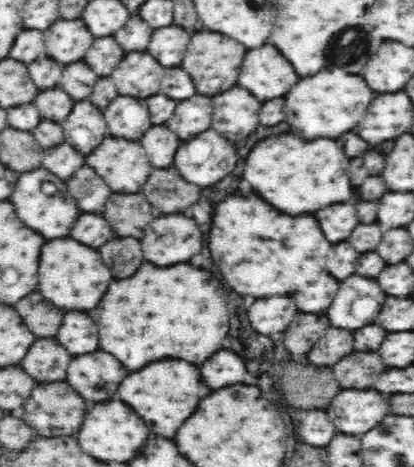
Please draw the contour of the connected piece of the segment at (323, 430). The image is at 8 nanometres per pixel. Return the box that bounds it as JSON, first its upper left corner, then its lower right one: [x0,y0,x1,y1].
[299,410,339,446]

